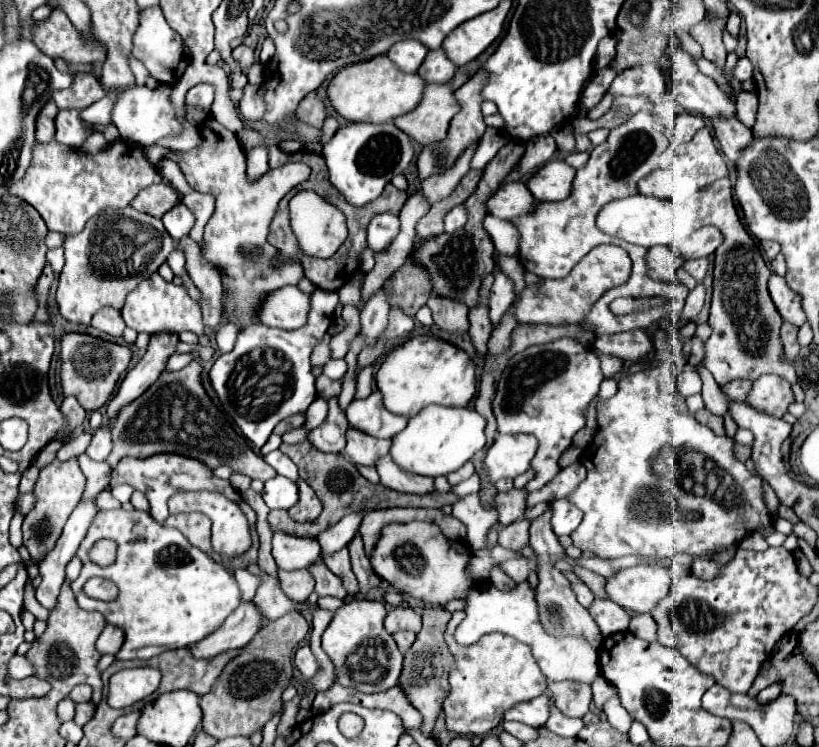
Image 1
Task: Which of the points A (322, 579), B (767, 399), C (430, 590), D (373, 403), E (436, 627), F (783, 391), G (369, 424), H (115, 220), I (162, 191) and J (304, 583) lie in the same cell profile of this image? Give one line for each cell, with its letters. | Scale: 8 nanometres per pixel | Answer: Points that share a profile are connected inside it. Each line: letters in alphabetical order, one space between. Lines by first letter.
A
B F
C
D G
E
H
I
J

